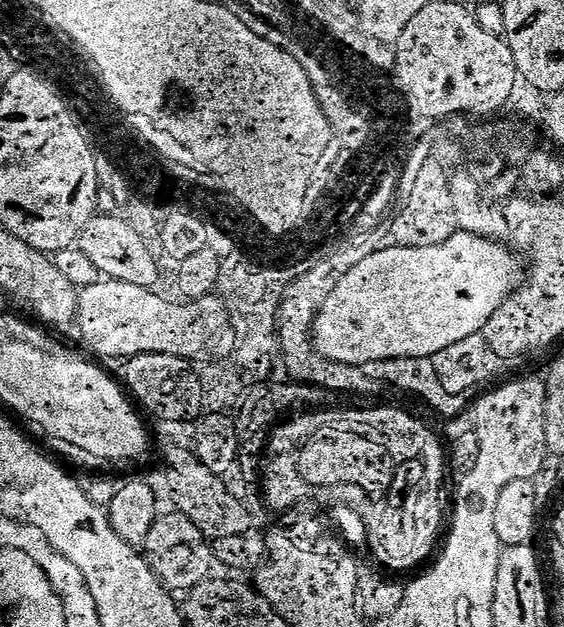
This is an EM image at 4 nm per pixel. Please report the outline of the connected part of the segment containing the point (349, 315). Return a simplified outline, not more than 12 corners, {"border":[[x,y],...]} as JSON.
{"border":[[480,233],[351,268],[325,359],[420,361],[482,333],[522,281]]}

